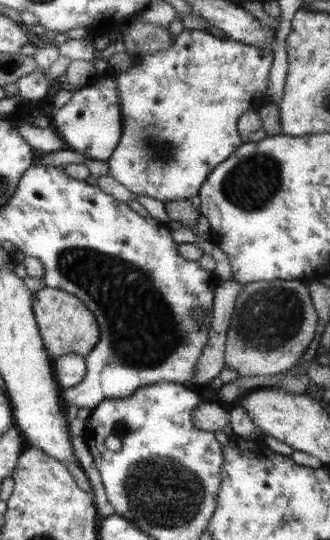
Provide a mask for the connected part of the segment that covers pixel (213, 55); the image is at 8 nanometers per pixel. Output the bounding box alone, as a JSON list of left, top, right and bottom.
[106,28,274,203]

